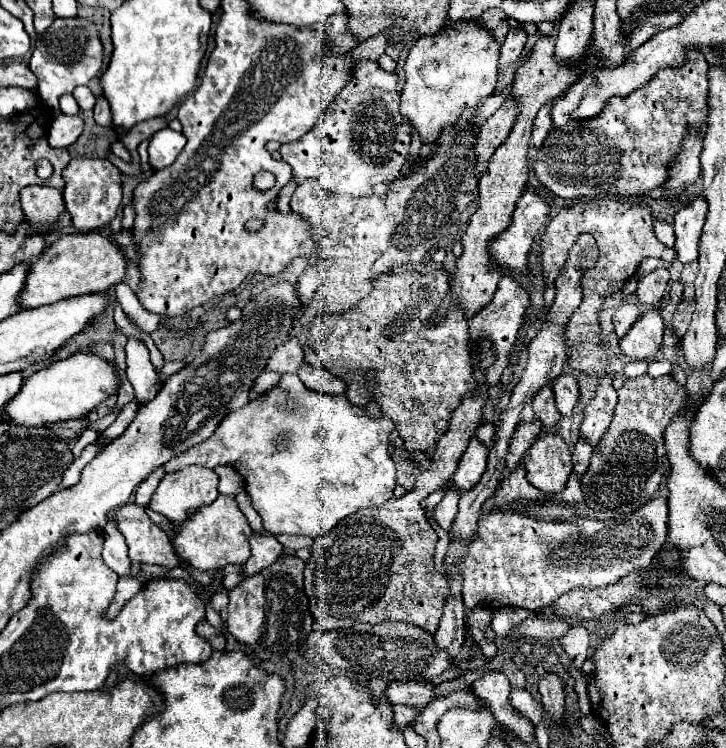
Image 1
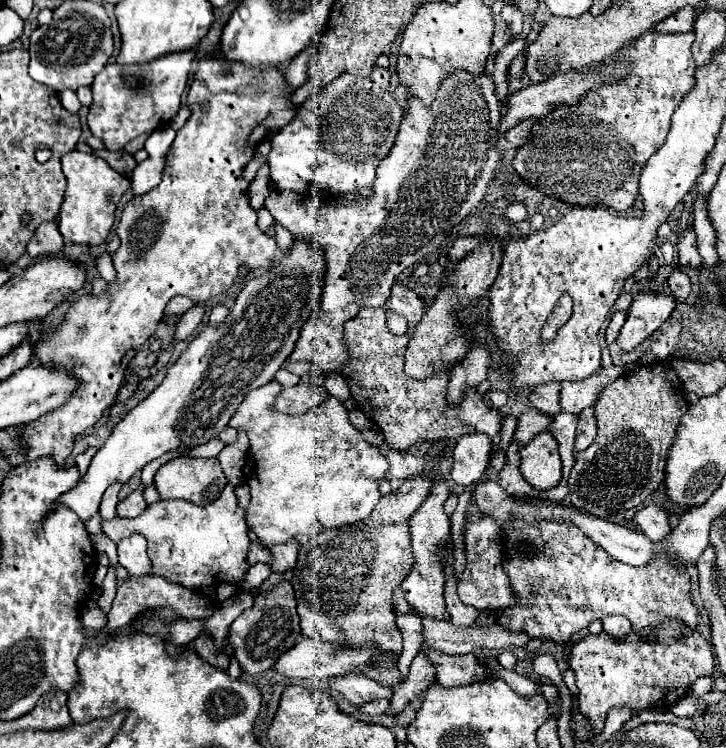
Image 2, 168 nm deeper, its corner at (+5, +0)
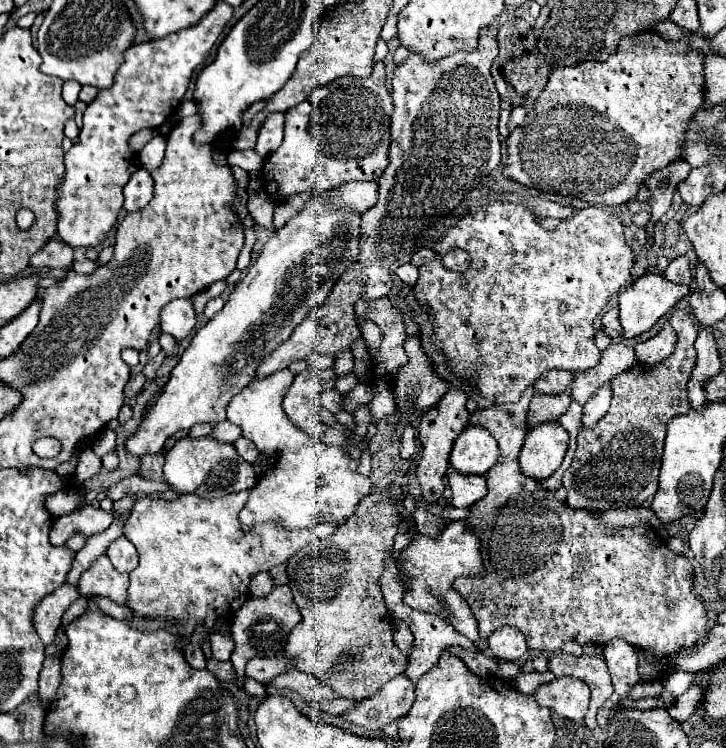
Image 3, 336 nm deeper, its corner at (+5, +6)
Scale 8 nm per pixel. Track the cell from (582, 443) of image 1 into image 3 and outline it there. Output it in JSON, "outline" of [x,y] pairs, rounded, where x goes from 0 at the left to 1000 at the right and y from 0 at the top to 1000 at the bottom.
{"outline":[[[831,513],[831,516],[817,527],[817,532],[811,532],[811,537],[803,543],[803,570],[817,570],[817,567],[825,564],[828,556],[836,553],[842,529],[844,529],[842,513]]]}

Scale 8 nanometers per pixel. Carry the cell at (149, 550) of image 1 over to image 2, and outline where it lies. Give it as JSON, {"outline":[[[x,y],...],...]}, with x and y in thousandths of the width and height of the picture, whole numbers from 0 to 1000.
{"outline":[[[180,714],[161,727],[164,754],[183,770],[200,770],[208,762],[208,749],[202,743],[202,722],[194,714]]]}

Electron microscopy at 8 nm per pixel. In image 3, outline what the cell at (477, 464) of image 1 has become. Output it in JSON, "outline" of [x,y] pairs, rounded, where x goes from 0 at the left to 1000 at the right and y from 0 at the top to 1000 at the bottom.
{"outline":[[[646,567],[627,588],[618,618],[635,634],[671,634],[687,612],[682,586],[663,570]]]}

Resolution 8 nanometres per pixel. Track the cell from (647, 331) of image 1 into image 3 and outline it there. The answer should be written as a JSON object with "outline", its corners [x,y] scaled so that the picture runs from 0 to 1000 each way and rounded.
{"outline":[[[886,366],[875,377],[869,377],[855,393],[853,393],[853,420],[855,420],[855,436],[858,449],[872,452],[883,444],[891,444],[919,414],[924,414],[941,396],[949,393],[949,382],[921,377],[910,366]]]}

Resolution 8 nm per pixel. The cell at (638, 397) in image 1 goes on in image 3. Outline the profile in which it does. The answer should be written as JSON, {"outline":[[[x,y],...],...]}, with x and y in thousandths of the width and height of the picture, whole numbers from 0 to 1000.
{"outline":[[[927,414],[921,425],[924,436],[938,444],[933,452],[930,471],[916,479],[916,484],[905,489],[872,489],[861,500],[853,500],[844,516],[844,532],[839,551],[814,572],[806,572],[795,583],[795,602],[784,628],[775,634],[775,650],[781,655],[781,674],[789,679],[809,679],[809,682],[842,682],[842,679],[880,679],[891,668],[899,666],[908,650],[908,626],[910,626],[910,607],[913,607],[913,588],[919,578],[919,564],[933,553],[949,551],[946,535],[946,511],[949,500],[957,489],[957,465],[955,457],[963,447],[963,436],[957,433],[955,422],[946,414]]]}

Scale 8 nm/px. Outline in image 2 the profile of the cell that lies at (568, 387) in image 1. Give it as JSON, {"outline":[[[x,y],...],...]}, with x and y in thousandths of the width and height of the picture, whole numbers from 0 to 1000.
{"outline":[[[842,489],[842,492],[831,492],[822,503],[800,511],[773,511],[773,527],[770,527],[773,548],[798,553],[803,545],[820,540],[828,519],[855,500],[858,500],[858,492]]]}

